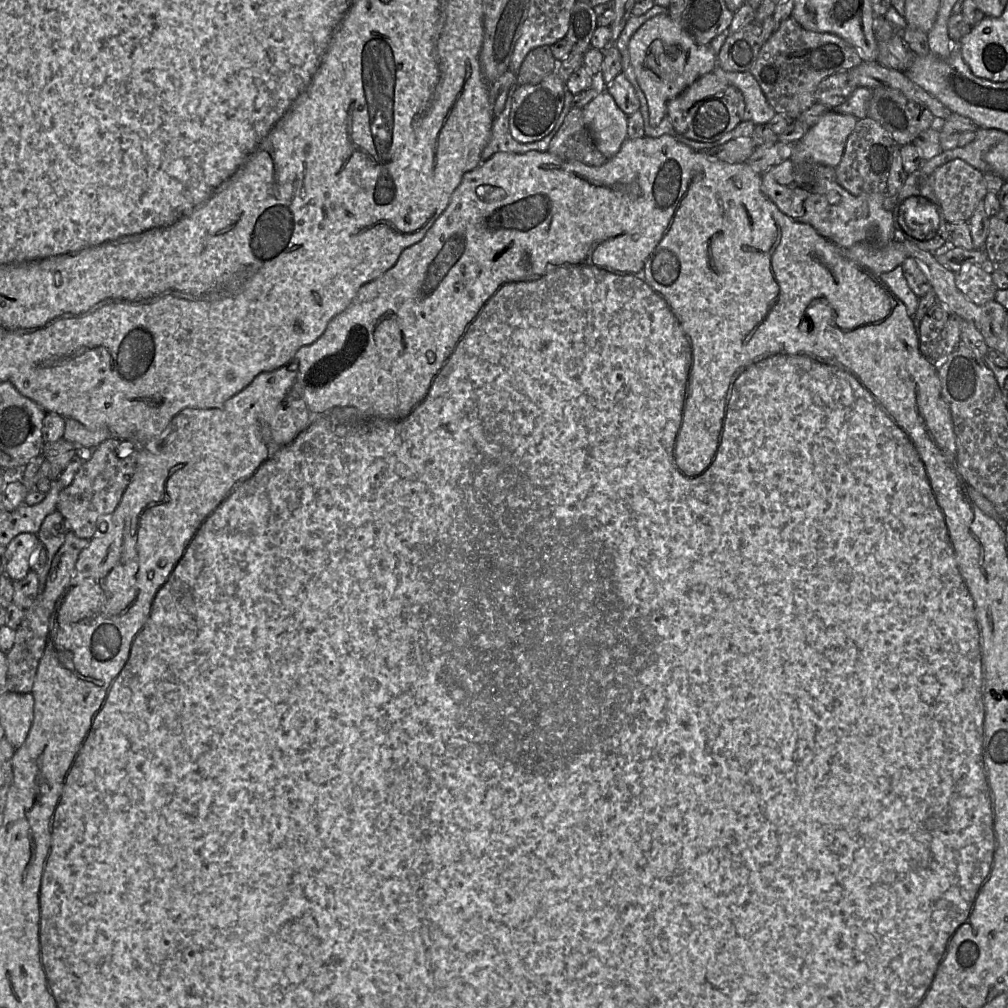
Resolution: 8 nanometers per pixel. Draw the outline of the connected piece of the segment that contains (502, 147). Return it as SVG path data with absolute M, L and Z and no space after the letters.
M514 85L509 90L503 111L493 119L490 140L481 154L482 161L489 159L497 152L513 152L517 154L522 154L528 151L545 152L548 150L550 141L557 133L557 130L552 130L550 136L529 143L518 142L511 136L509 130L509 114L516 86L519 85Z

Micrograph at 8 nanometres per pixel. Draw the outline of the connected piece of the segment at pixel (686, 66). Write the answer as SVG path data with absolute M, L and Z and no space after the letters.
M658 14L643 23L631 37L628 51L637 82L647 100L651 126L657 126L667 115L667 106L672 99L680 95L699 77L712 72L717 65L717 55L712 50L710 43L705 45L696 43L682 28L680 21L675 21L666 14Z

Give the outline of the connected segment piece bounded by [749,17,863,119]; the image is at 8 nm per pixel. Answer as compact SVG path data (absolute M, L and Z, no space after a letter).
M789 17L763 44L749 72L775 112L796 119L817 102L816 89L823 79L847 72L862 62L859 51L839 36L806 30Z

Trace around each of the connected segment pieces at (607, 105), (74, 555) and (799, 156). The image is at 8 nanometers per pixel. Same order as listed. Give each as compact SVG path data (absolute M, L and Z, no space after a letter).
M607 91L598 93L583 109L583 120L597 149L610 159L627 137L628 116Z
M68 531L64 543L52 560L42 589L42 601L47 614L52 614L57 600L69 585L74 575L78 557L89 542L90 539L80 538Z
M828 111L793 146L789 159L798 165L813 162L836 167L843 156L846 141L858 119L846 113Z

